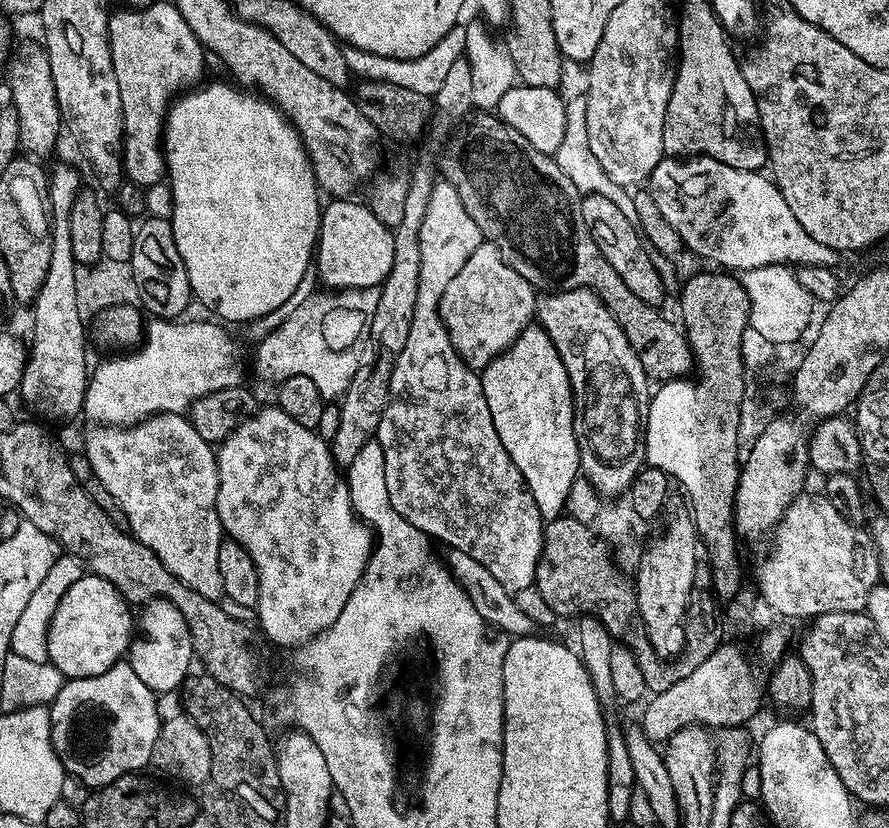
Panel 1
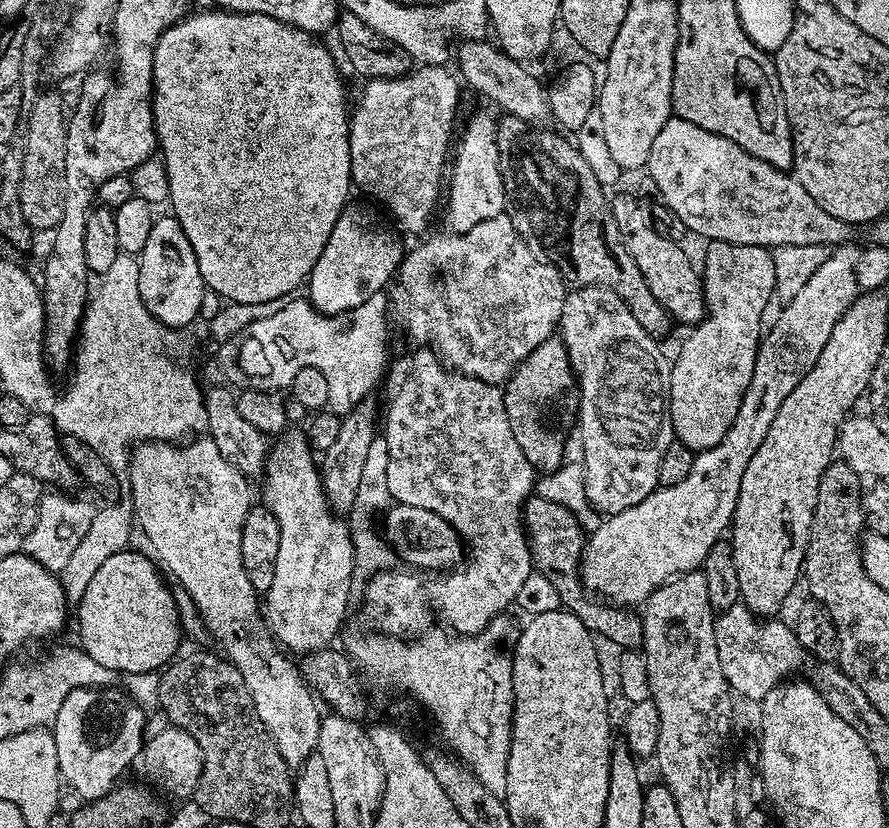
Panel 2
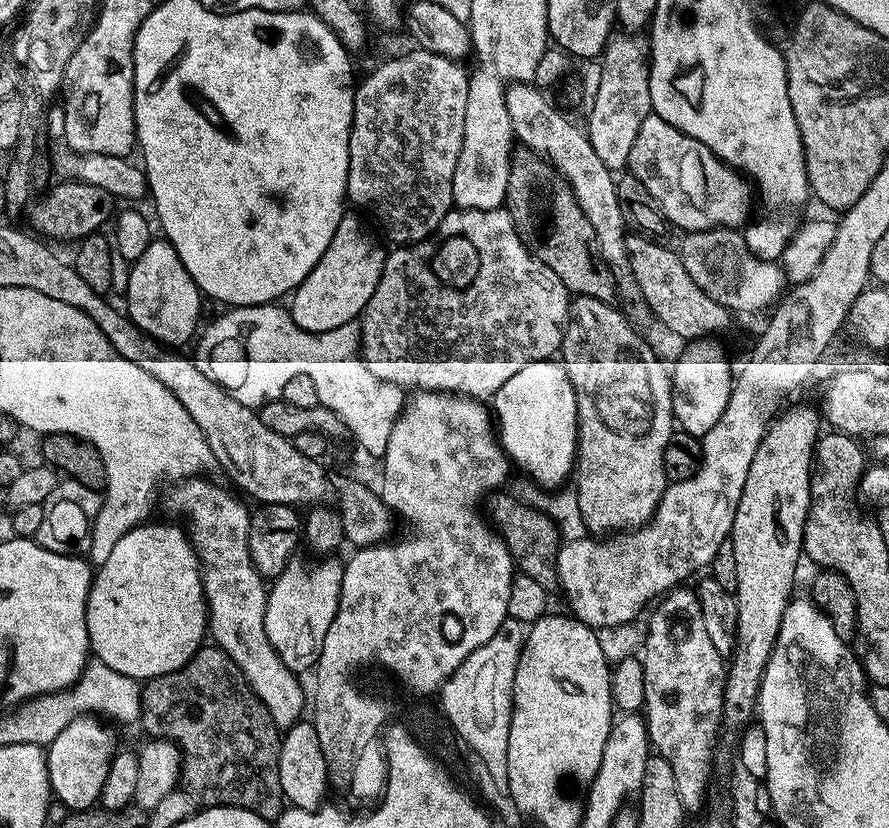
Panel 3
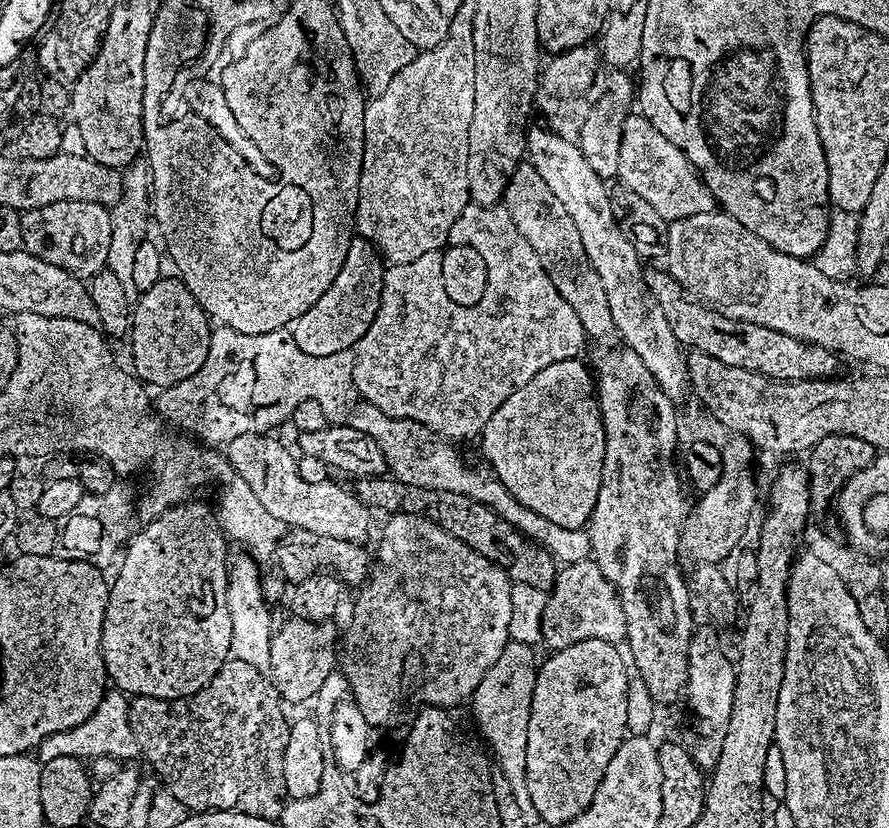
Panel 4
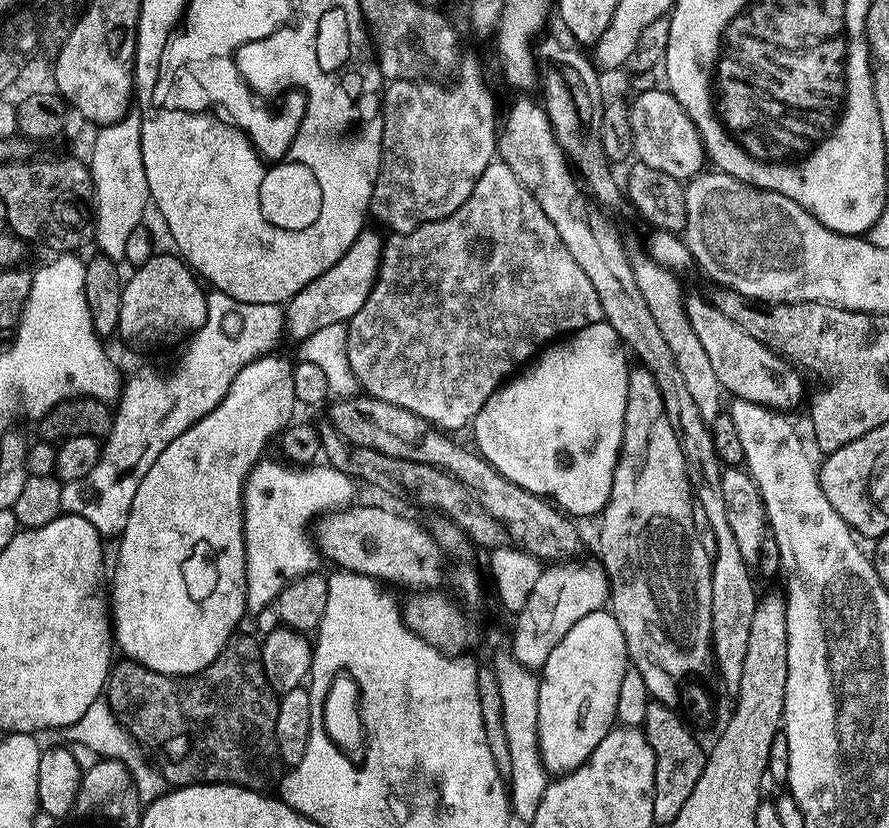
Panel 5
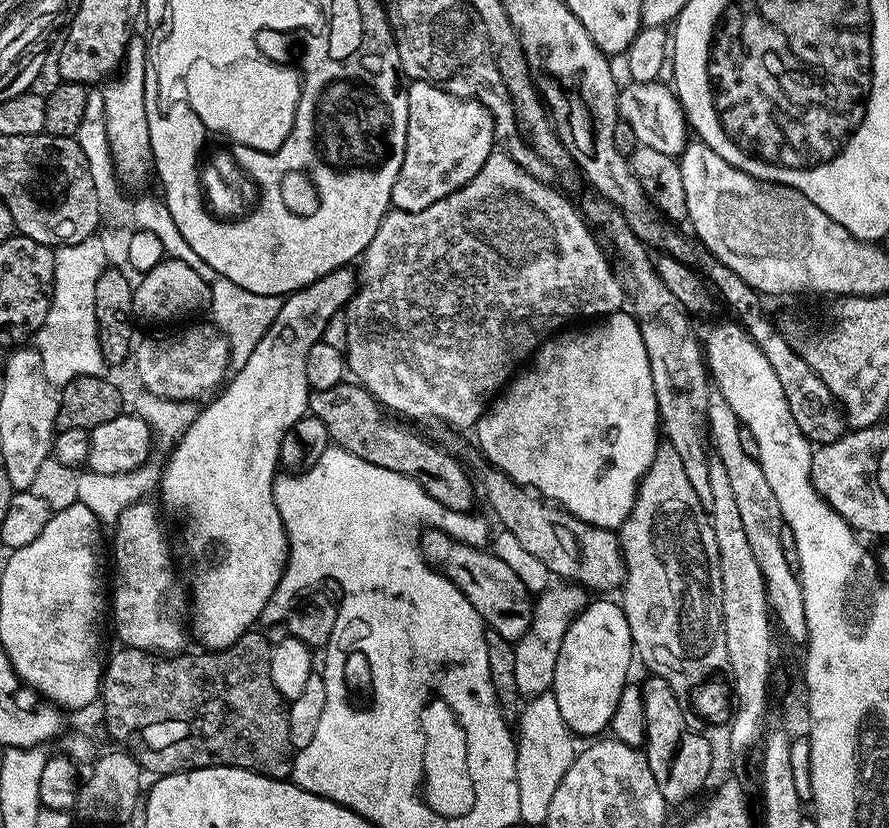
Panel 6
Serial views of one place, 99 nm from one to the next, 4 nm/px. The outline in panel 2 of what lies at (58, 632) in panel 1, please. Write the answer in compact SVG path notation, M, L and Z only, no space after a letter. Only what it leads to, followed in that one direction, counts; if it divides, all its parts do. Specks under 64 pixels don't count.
M130 551L118 552L102 563L75 609L76 620L80 623L79 643L82 649L95 662L109 667L117 674L152 672L159 664L167 665L173 659L172 651L176 648L176 632L178 633L178 609L171 587L160 581L160 576L156 573L157 565L151 559L148 561L146 557Z

